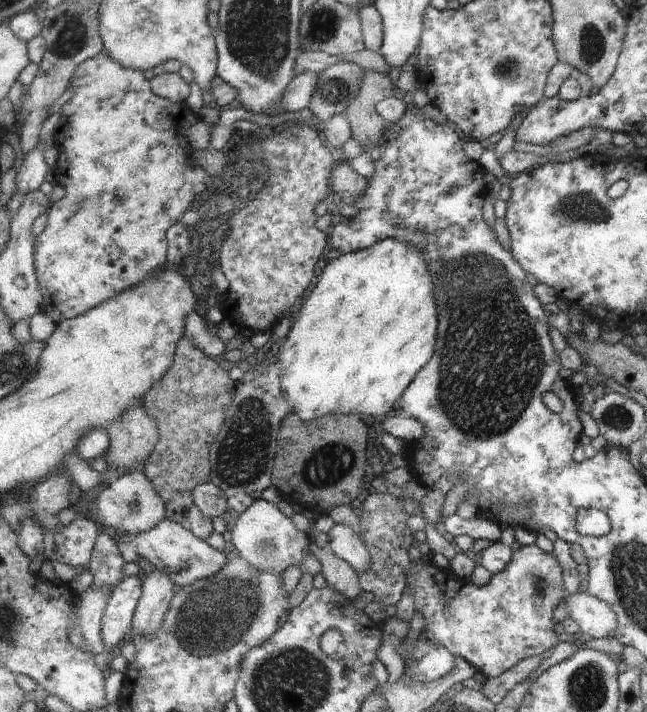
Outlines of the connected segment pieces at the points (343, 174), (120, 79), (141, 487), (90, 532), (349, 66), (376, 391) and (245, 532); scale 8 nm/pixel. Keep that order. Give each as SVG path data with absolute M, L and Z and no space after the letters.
M341 159L341 164L335 170L332 187L342 196L343 204L356 205L367 193L370 180L358 174L352 166L352 161Z
M107 50L102 51L94 58L82 63L73 76L71 86L73 97L63 105L61 118L57 129L54 131L55 143L59 150L59 158L55 166L55 176L60 185L67 191L66 197L54 202L47 218L47 226L37 238L37 269L45 290L52 298L52 306L56 306L56 320L62 323L66 319L73 319L104 302L116 298L125 290L133 289L141 285L149 278L156 277L162 269L168 266L169 260L169 230L176 224L182 222L186 212L192 208L194 200L198 196L207 197L208 187L214 178L204 167L201 167L195 159L195 150L199 143L198 132L186 134L180 130L180 116L193 113L192 109L185 104L183 107L176 106L170 99L165 99L153 89L153 84L148 79L148 72L130 67L122 66L115 58L110 56Z
M144 469L133 473L128 472L114 479L109 486L100 490L97 503L97 522L104 527L112 526L128 534L152 530L168 518L165 498L158 494L157 487L154 486Z
M75 519L66 526L61 533L56 534L56 561L66 563L75 567L88 568L91 563L97 540L99 539L100 526L90 519Z
M343 60L320 74L310 109L320 118L323 125L349 111L360 96L366 73L365 68L358 63Z
M387 238L369 249L342 254L321 269L319 281L306 296L288 336L277 354L284 378L285 393L294 412L304 420L326 415L365 412L386 416L399 409L400 402L421 370L437 353L440 314L434 284L425 256L408 244Z
M264 499L256 502L239 518L232 533L233 544L241 558L261 571L273 571L279 575L284 575L290 567L302 567L313 542L308 532L286 516L278 504Z

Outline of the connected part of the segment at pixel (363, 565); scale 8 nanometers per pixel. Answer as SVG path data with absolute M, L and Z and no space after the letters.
M337 524L328 537L329 547L345 559L356 572L367 573L372 570L371 551L365 540L352 527Z

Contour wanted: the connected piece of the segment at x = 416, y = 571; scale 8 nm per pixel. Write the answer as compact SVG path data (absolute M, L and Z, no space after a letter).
M535 544L533 545L525 545L521 547L518 551L513 554L513 559L510 564L504 568L504 570L492 574L492 578L490 583L487 585L476 586L473 584L469 578L461 578L456 574L452 573L452 570L441 570L438 566L435 566L433 562L429 561L427 566L422 568L419 565L420 560L416 560L413 562L412 570L409 573L409 584L412 587L412 594L416 597L417 610L422 611L425 614L427 628L426 635L429 634L429 637L438 644L442 643L446 645L456 656L461 656L470 664L474 665L476 670L480 673L483 673L485 676L498 678L502 676L505 672L512 670L515 666L518 666L520 662L524 661L527 658L546 654L548 650L552 650L552 648L556 648L562 640L560 640L560 635L556 632L556 622L554 622L554 612L556 612L556 608L563 604L566 598L570 595L566 590L566 582L564 582L564 570L562 570L562 566L560 566L560 560L554 556L553 553L544 552L540 546Z

